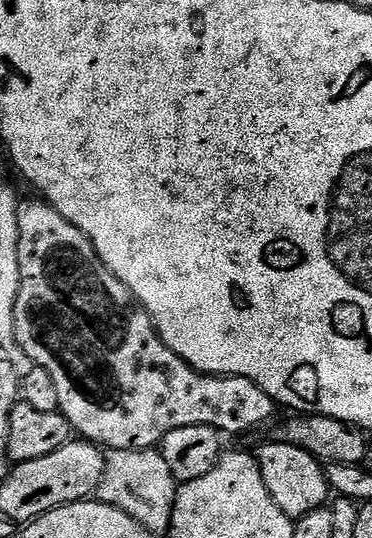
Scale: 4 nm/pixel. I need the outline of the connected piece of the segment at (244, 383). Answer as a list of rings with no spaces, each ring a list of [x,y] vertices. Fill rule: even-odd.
[[[34,198],[28,203],[27,200],[20,202],[17,213],[17,226],[21,229],[21,249],[17,249],[17,254],[21,256],[21,293],[17,293],[17,341],[34,366],[51,374],[57,385],[59,410],[71,422],[72,428],[78,434],[79,431],[83,434],[80,436],[86,442],[112,451],[150,451],[158,448],[165,436],[173,433],[173,429],[185,429],[185,425],[205,425],[214,427],[220,433],[228,431],[231,435],[239,435],[242,431],[251,431],[274,417],[277,410],[275,400],[253,381],[236,375],[203,375],[200,371],[194,371],[184,359],[177,357],[177,353],[173,353],[173,349],[169,349],[169,345],[165,345],[165,341],[155,332],[149,313],[139,304],[135,294],[99,260],[91,238],[69,221],[65,221],[65,217],[61,217],[61,213],[57,213],[57,209],[50,207],[42,198]]]

